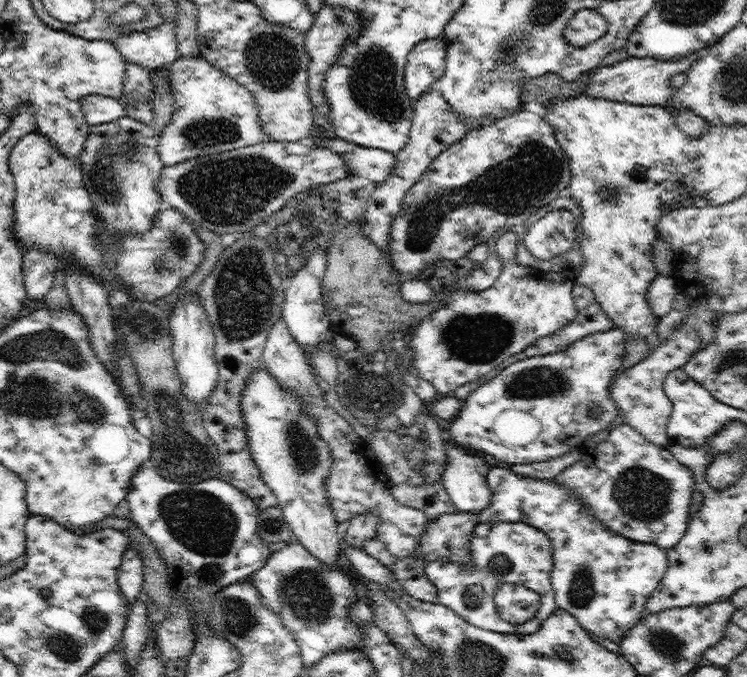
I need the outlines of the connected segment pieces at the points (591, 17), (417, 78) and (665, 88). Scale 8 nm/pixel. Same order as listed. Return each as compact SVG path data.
M580 9L565 26L565 39L580 48L600 40L607 31L608 23L600 10Z
M444 38L423 40L412 48L405 66L405 87L411 100L428 92L430 86L442 78L446 57Z
M693 52L682 56L678 60L658 60L653 56L644 58L628 57L612 65L596 67L589 75L585 94L594 98L602 98L614 102L639 104L644 106L664 105L669 101L675 90L670 84L674 74L689 71L693 62L701 56L701 52Z

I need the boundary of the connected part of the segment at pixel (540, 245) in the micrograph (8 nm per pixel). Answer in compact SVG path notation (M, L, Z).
M568 210L548 212L544 218L528 225L524 246L541 262L562 256L576 244L574 217Z

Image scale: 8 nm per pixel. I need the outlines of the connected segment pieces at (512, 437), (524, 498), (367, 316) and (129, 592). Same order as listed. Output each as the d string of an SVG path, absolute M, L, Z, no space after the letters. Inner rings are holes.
M606 326L602 332L585 336L562 352L532 356L510 364L462 401L462 408L450 426L450 439L471 452L490 454L508 464L544 462L568 454L582 438L603 432L615 421L618 410L608 387L624 360L627 337L619 328ZM591 406L601 408L599 419L589 413Z
M494 467L488 471L487 483L493 494L492 502L488 508L478 514L480 523L492 524L494 521L502 520L526 523L545 532L553 546L551 583L556 604L575 616L578 625L584 631L610 639L620 645L620 641L646 613L645 604L667 571L667 550L655 544L630 540L612 532L591 515L589 508L577 496L556 482L555 478L534 479L518 475L510 469Z
M364 220L347 222L333 235L333 240L327 252L327 269L321 281L321 293L330 317L335 333L346 334L352 337L358 346L362 346L362 352L374 354L378 350L378 344L386 332L392 332L396 328L404 330L407 327L416 327L422 319L430 316L440 305L445 303L444 298L438 297L432 303L416 304L404 300L401 293L402 281L398 272L391 266L386 251L378 248L368 234L361 231Z
M130 546L123 554L117 576L118 586L130 605L143 594L143 568L138 551Z

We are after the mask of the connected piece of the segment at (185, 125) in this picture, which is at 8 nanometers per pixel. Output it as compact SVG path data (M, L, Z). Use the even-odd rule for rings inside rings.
M180 55L170 65L169 83L177 109L159 134L156 153L164 167L270 140L257 119L257 106L247 88L212 66L202 55Z

